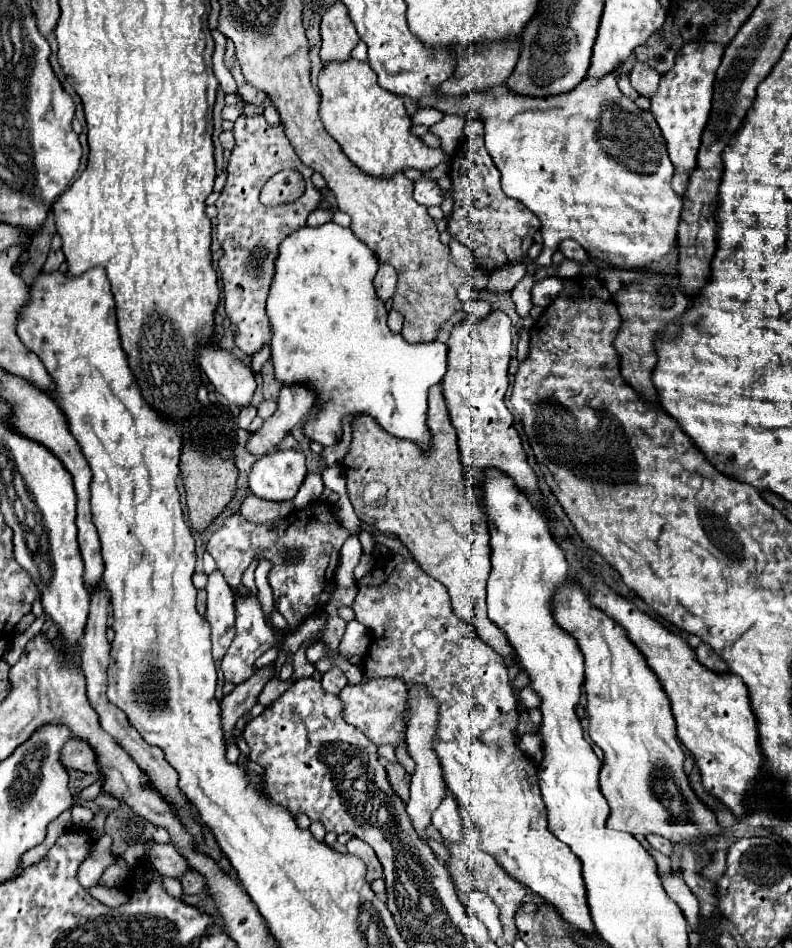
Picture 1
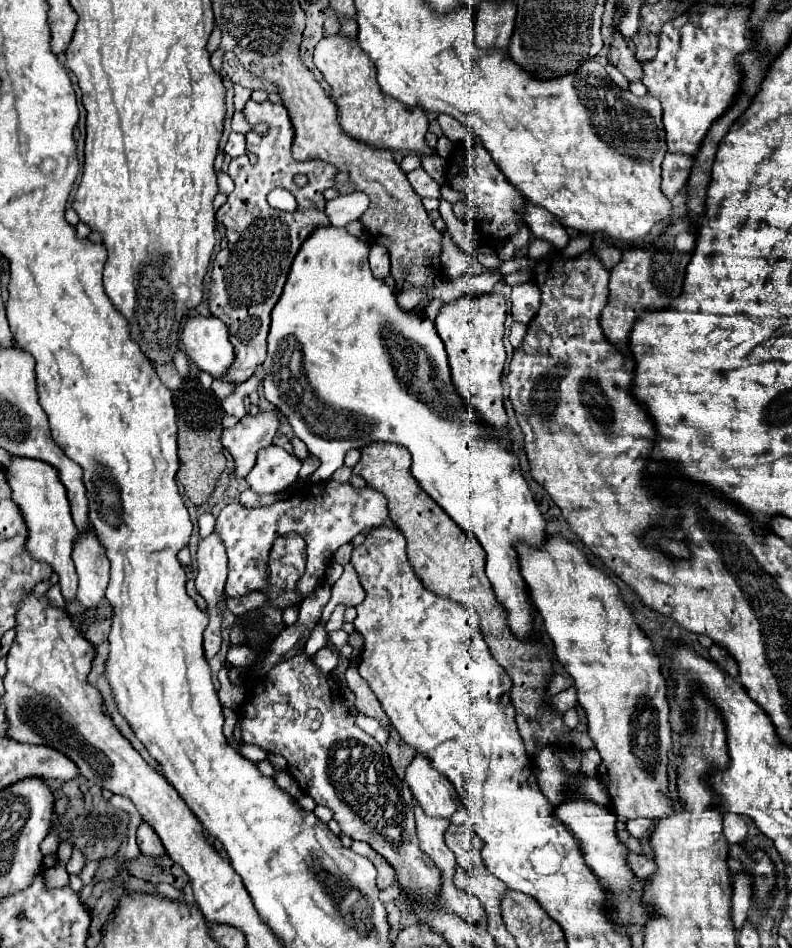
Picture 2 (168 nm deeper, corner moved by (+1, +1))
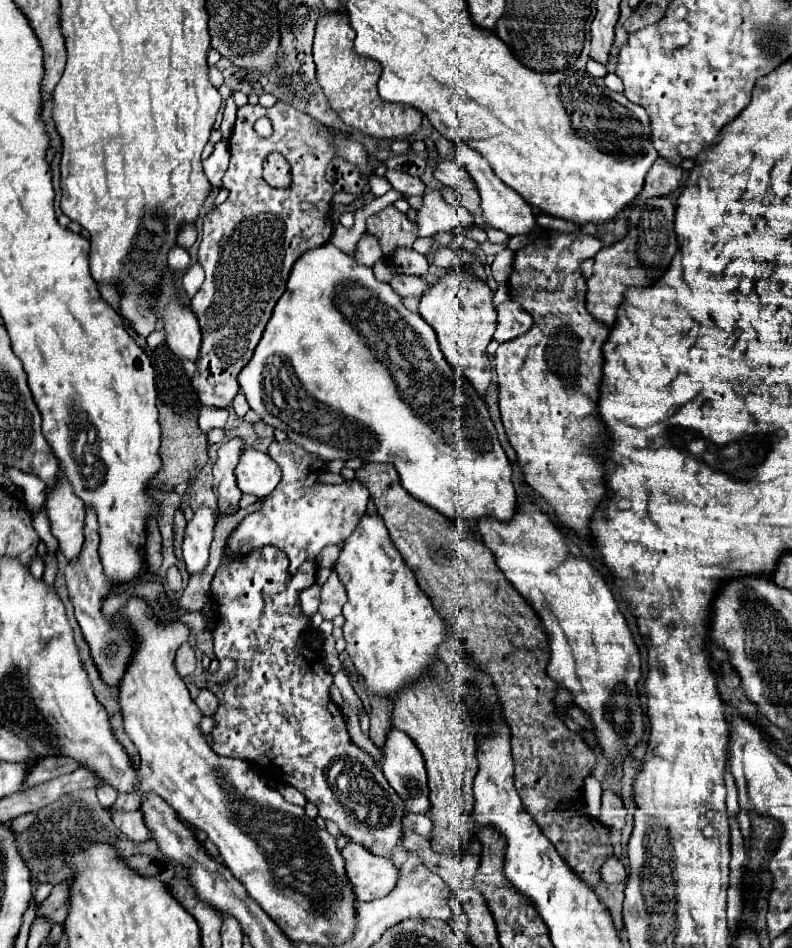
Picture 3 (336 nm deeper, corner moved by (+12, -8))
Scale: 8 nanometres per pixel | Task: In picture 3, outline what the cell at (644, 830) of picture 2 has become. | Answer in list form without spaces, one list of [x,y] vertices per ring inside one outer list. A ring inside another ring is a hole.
[[[605,790],[599,820],[603,820],[603,824],[609,830],[621,830],[625,824],[625,816],[627,816],[627,810],[625,810],[621,798],[613,790]]]

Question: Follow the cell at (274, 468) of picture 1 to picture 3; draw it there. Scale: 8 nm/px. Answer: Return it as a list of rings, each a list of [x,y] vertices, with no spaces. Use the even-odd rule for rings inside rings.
[[[249,448],[249,450],[243,450],[239,456],[235,478],[243,494],[253,494],[257,498],[263,498],[271,494],[279,484],[281,470],[269,454]]]

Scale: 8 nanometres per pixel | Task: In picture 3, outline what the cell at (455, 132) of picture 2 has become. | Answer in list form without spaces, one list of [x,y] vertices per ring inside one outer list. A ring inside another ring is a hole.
[[[457,142],[457,160],[459,164],[471,174],[471,178],[475,180],[479,194],[481,194],[481,208],[483,208],[483,218],[489,226],[495,226],[499,230],[503,230],[507,236],[517,236],[517,234],[527,234],[533,226],[535,226],[535,212],[533,208],[515,192],[511,190],[507,184],[503,184],[495,172],[491,170],[491,166],[485,162],[485,158],[475,152],[473,148],[469,148],[463,142]]]

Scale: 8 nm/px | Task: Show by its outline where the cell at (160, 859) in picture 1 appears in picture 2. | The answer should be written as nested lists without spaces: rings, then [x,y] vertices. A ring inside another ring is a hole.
[[[142,823],[138,827],[138,847],[140,847],[140,853],[146,855],[146,857],[160,857],[164,851],[164,845],[160,841],[160,837],[152,831],[152,827],[148,823]]]

